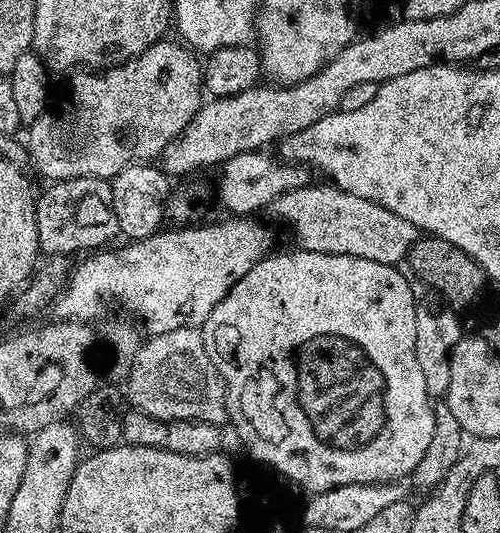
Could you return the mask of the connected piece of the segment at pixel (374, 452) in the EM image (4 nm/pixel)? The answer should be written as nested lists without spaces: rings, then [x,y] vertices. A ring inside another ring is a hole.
[[[292,247],[289,253],[276,253],[266,255],[254,267],[250,267],[250,271],[246,271],[246,275],[242,275],[242,279],[238,279],[238,283],[234,283],[234,287],[230,287],[230,291],[218,303],[218,307],[214,307],[214,311],[210,311],[210,315],[205,319],[202,326],[202,336],[204,339],[204,350],[210,359],[210,363],[214,363],[214,367],[218,371],[218,375],[224,380],[226,387],[226,403],[228,404],[227,420],[232,421],[232,425],[236,428],[236,433],[240,436],[240,441],[244,444],[244,449],[253,457],[254,460],[260,461],[261,466],[275,469],[283,477],[289,477],[301,490],[308,489],[309,494],[321,493],[327,489],[334,487],[346,487],[346,483],[366,483],[367,485],[385,485],[388,481],[399,482],[401,479],[407,478],[414,471],[414,467],[418,467],[418,462],[422,459],[422,454],[426,451],[427,445],[430,444],[430,438],[434,435],[434,415],[436,410],[433,402],[424,398],[424,381],[420,381],[420,367],[418,361],[412,361],[412,319],[416,316],[416,307],[418,298],[412,294],[413,282],[400,274],[401,270],[395,265],[387,265],[386,263],[374,263],[374,259],[358,259],[354,255],[326,255],[325,253],[315,253],[314,251],[306,251],[299,247]]]

